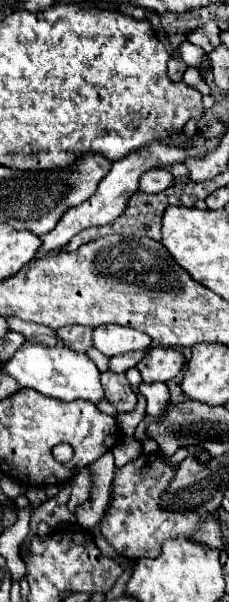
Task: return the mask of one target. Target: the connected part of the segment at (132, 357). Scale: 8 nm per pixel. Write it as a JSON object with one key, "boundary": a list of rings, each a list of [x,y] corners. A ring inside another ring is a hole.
{"boundary":[[[147,347],[145,351],[131,351],[131,353],[125,353],[125,355],[117,355],[117,357],[111,357],[111,363],[109,363],[109,369],[113,373],[125,373],[129,371],[131,367],[135,367],[147,353],[149,353],[151,347]]]}

